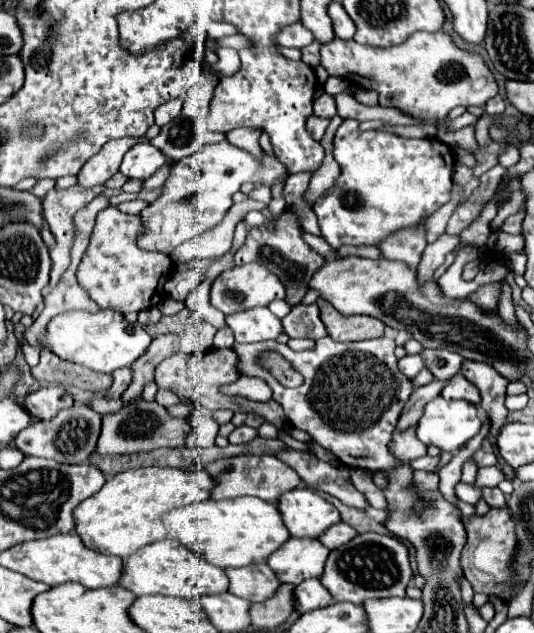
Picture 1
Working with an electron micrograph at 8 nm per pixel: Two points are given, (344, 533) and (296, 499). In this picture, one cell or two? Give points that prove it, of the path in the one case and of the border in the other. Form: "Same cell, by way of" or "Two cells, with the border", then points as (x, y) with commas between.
Two cells, with the border (319, 539), (319, 536), (323, 534), (323, 532), (327, 528), (329, 528), (329, 526), (332, 526), (333, 524), (336, 524), (338, 521), (340, 521)

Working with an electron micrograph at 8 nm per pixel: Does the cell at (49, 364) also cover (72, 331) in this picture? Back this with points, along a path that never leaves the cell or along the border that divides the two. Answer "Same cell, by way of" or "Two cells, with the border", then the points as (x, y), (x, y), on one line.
Two cells, with the border (41, 348), (49, 349), (50, 353), (56, 354), (63, 360), (111, 375)

